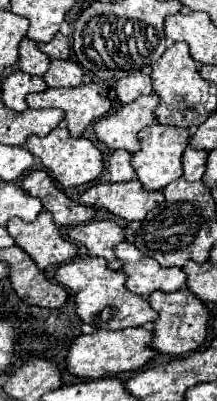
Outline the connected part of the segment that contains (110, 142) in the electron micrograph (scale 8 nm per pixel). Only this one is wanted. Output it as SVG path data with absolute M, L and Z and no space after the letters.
M148 94L140 96L134 102L122 106L118 112L112 112L100 118L94 124L98 140L102 140L110 150L128 150L138 152L138 132L154 124L154 108L158 106L158 96Z

